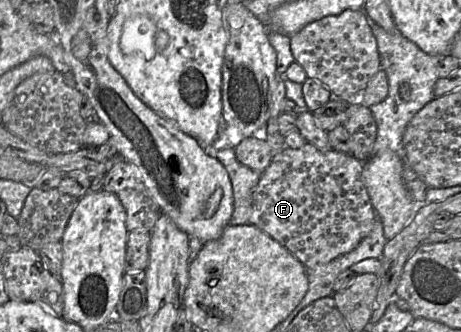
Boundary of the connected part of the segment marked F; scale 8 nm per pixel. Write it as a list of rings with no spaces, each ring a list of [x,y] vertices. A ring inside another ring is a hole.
[[[306,143],[273,156],[253,193],[249,224],[268,234],[306,268],[352,251],[372,230],[375,210],[363,181],[363,165],[350,153],[322,151]]]

